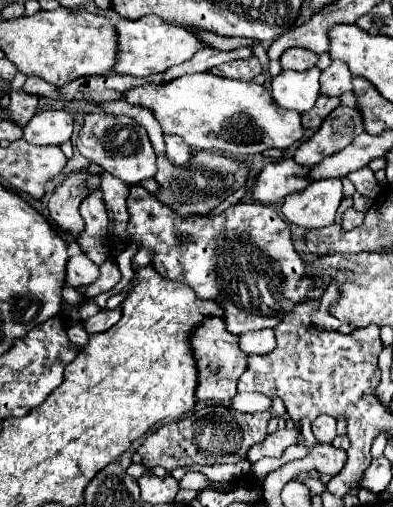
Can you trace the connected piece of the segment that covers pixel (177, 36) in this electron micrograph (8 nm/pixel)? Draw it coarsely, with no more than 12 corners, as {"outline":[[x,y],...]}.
{"outline":[[159,16],[119,18],[109,74],[151,76],[205,48]]}

